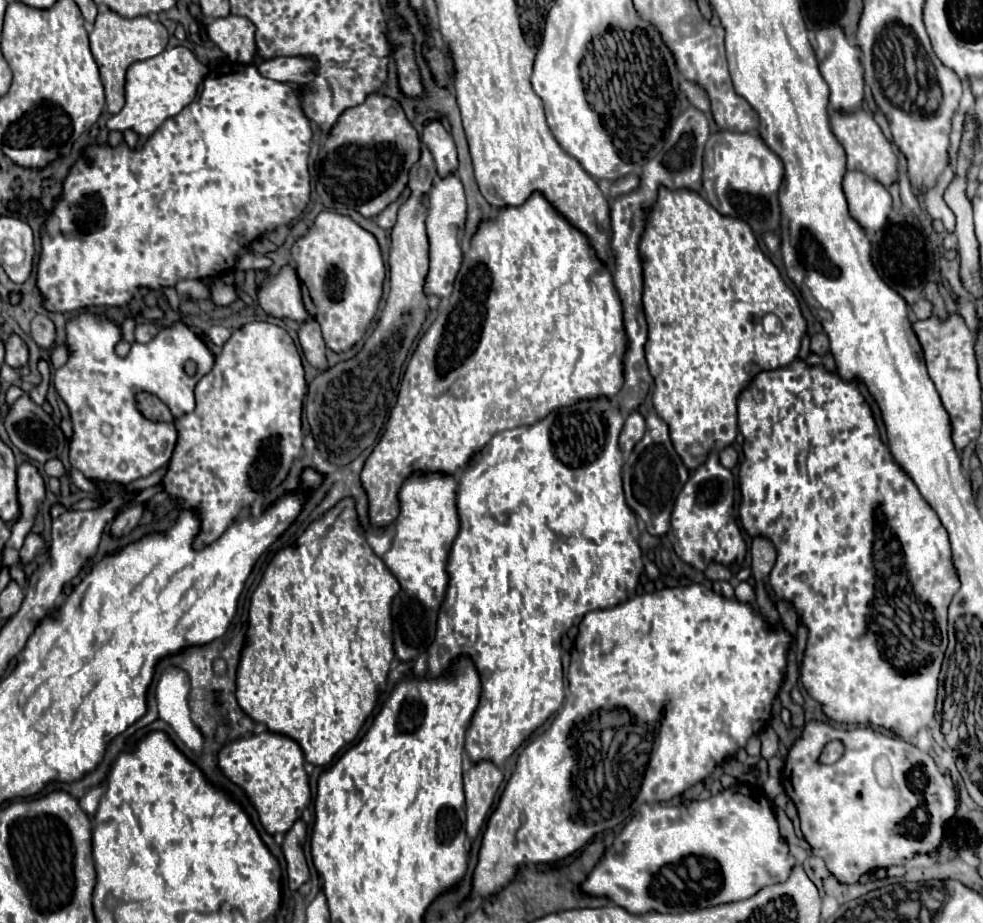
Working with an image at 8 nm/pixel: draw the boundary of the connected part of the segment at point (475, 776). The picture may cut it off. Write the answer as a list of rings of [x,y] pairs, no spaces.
[[[479,760],[469,766],[463,776],[467,800],[467,834],[477,836],[491,810],[495,792],[503,782],[503,772],[491,760]]]

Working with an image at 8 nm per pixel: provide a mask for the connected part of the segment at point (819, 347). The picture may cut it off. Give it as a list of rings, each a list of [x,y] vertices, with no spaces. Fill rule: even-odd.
[[[821,332],[821,334],[815,334],[811,338],[811,352],[813,354],[819,354],[819,356],[825,356],[829,352],[829,338]]]

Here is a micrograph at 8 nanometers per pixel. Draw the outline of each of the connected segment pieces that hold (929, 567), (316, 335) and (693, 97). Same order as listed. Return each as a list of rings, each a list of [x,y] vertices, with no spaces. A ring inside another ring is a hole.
[[[795,360],[787,368],[761,372],[739,398],[739,432],[745,436],[745,460],[739,470],[739,518],[747,534],[767,536],[777,546],[777,560],[769,574],[769,584],[779,598],[793,604],[799,614],[799,624],[807,628],[807,646],[801,660],[799,680],[803,682],[809,696],[821,704],[821,710],[829,720],[839,724],[873,724],[893,730],[903,740],[913,738],[921,728],[929,726],[935,714],[941,662],[947,650],[947,608],[951,598],[959,590],[959,578],[955,566],[951,564],[947,530],[943,528],[935,510],[923,500],[917,486],[893,462],[889,448],[885,448],[879,438],[871,408],[857,390],[857,382],[843,382],[839,374],[831,374],[823,366],[811,368],[801,360]]]
[[[305,322],[299,328],[299,342],[303,348],[305,358],[309,360],[311,366],[315,366],[317,370],[327,370],[327,356],[325,356],[325,342],[321,338],[321,330],[317,322]]]
[[[683,80],[683,84],[679,84],[679,88],[687,96],[687,100],[693,104],[693,108],[699,108],[703,114],[709,116],[709,100],[707,100],[707,96],[703,94],[703,90],[697,84]]]

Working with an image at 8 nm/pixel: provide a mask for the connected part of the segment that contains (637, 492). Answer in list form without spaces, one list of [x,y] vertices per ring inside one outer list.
[[[649,414],[645,420],[647,430],[643,438],[635,444],[635,448],[627,454],[623,464],[623,490],[627,506],[643,520],[645,530],[653,536],[663,536],[669,530],[671,512],[677,494],[689,478],[689,470],[685,468],[679,454],[673,450],[667,424],[657,414]]]

